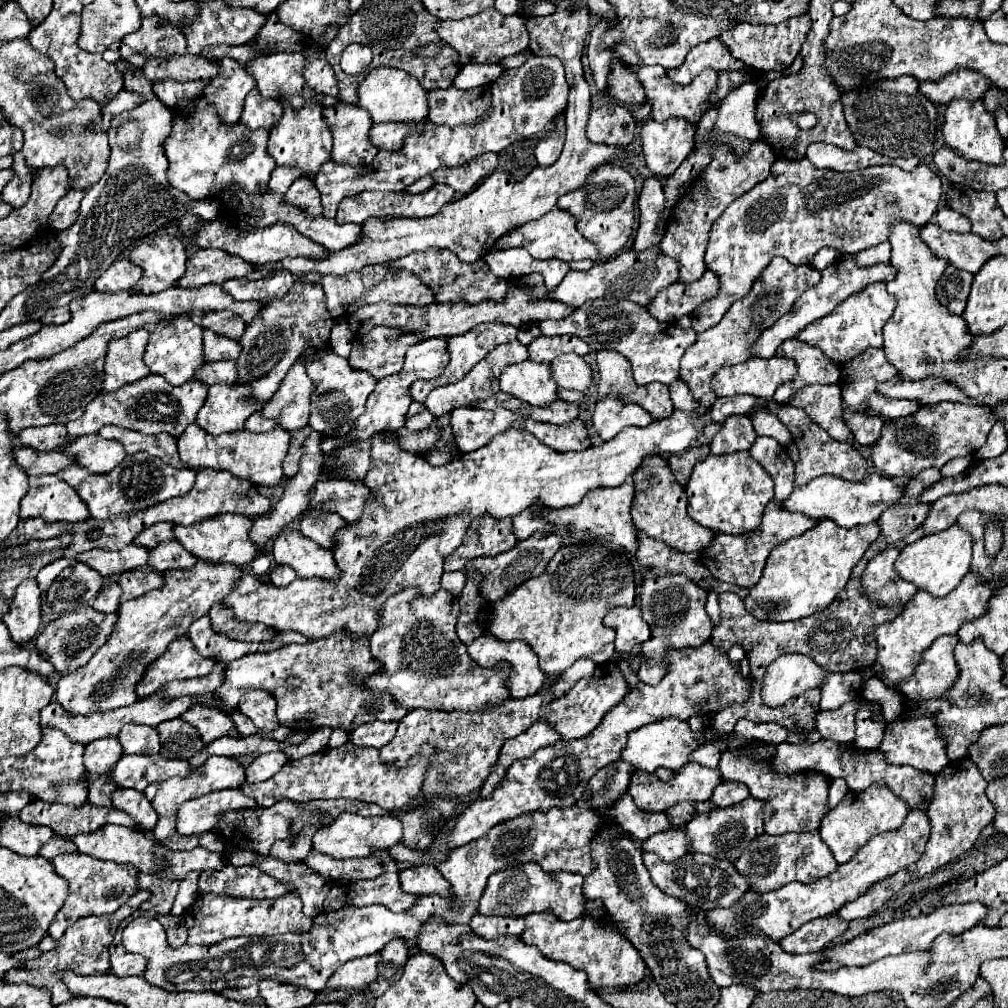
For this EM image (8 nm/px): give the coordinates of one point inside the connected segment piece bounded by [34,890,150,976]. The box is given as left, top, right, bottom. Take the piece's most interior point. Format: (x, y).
(84, 947)

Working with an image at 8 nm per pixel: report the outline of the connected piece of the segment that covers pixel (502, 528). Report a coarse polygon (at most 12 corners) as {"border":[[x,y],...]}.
{"border":[[474,518],[444,570],[514,548],[512,518]]}

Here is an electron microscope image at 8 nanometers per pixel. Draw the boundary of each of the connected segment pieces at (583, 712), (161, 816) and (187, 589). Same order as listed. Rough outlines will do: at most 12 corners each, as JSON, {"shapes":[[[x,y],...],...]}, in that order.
{"shapes":[[[616,660],[546,706],[562,740],[582,738],[622,700]],[[210,756],[192,774],[162,782],[154,838],[176,832],[176,810],[198,794],[240,788],[246,768]],[[238,566],[166,572],[114,634],[56,682],[86,716],[138,702],[172,640],[234,588]]]}

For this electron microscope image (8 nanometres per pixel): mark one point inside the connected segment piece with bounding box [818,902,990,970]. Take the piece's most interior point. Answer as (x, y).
(907, 934)

